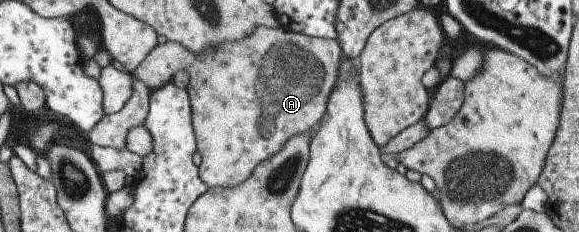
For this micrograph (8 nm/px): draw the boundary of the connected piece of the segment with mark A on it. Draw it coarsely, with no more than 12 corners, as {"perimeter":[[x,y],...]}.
{"perimeter":[[282,26],[132,75],[187,72],[200,177],[234,187],[316,130],[338,40]]}

